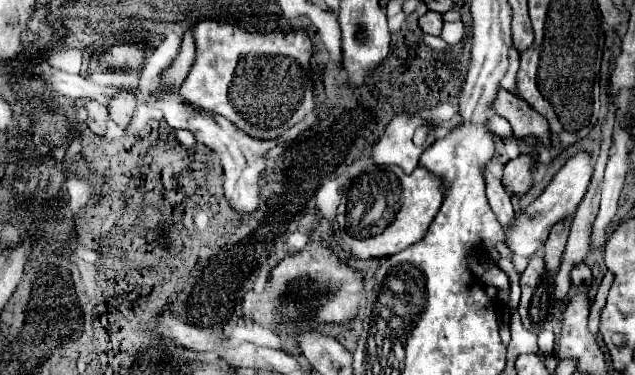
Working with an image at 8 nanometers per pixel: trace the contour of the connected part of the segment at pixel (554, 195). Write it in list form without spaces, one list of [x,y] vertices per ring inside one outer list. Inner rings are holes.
[[[577,153],[573,155],[563,167],[561,171],[553,177],[553,181],[547,185],[547,189],[521,213],[515,217],[515,223],[511,225],[511,229],[507,229],[507,245],[515,255],[523,255],[523,257],[531,257],[535,251],[539,251],[553,225],[563,223],[569,217],[575,217],[575,211],[587,191],[587,185],[591,181],[593,175],[593,157],[587,153]]]

